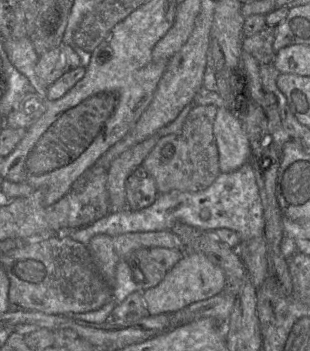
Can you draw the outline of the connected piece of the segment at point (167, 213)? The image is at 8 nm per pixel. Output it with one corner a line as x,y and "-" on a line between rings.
247,162
233,172
220,172
216,180
204,190
196,192
173,190
160,193
154,203
146,208
140,210
126,208
119,212
109,212
91,224
72,230
70,235
74,240
88,244
97,234
118,236
131,232
171,230
176,222
183,222
205,231
231,229
237,232
242,241
262,236
265,221
252,166

